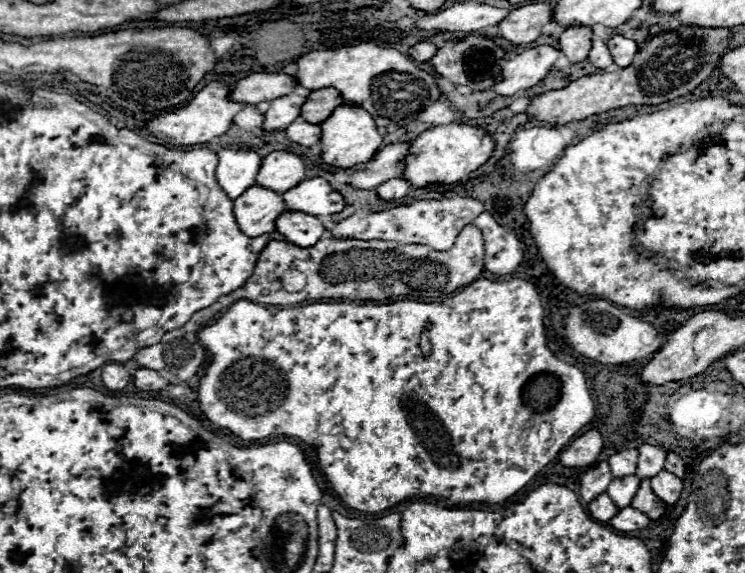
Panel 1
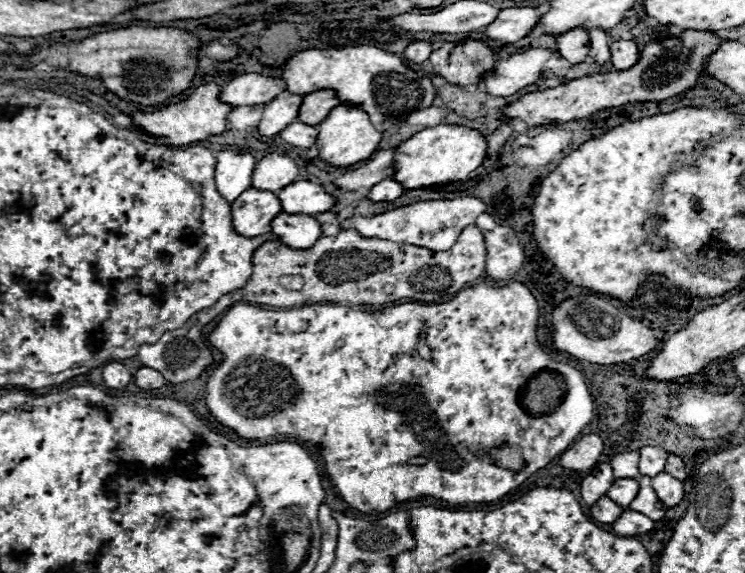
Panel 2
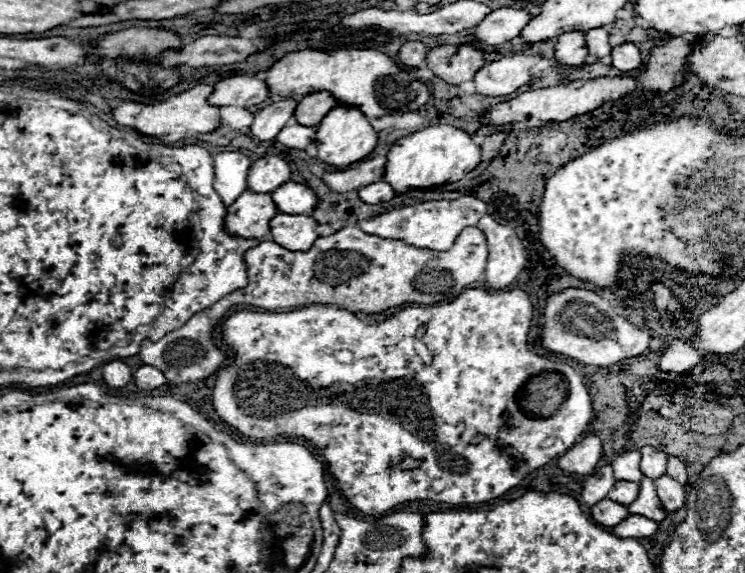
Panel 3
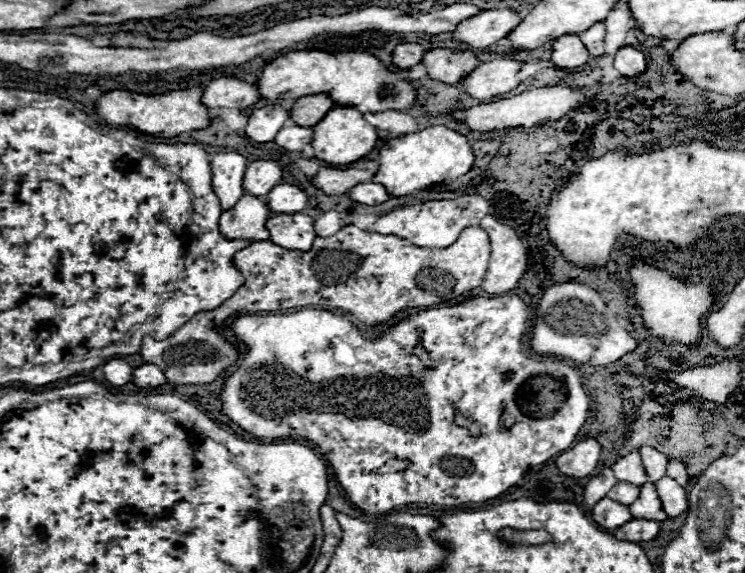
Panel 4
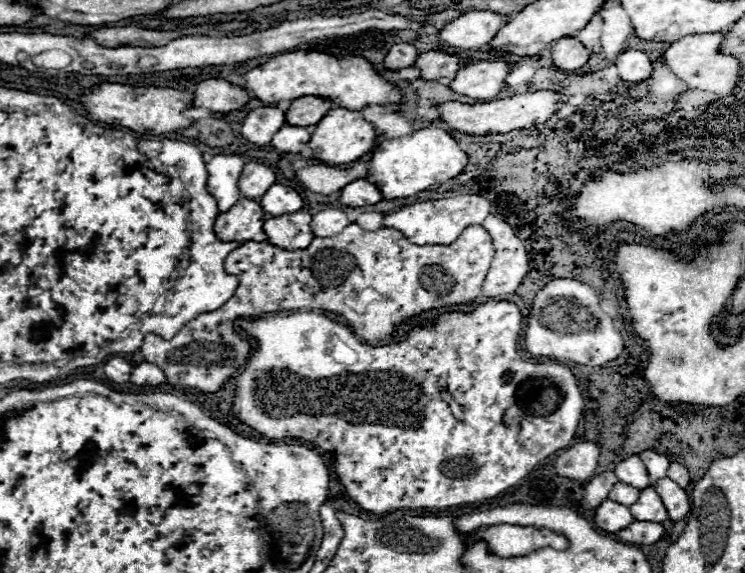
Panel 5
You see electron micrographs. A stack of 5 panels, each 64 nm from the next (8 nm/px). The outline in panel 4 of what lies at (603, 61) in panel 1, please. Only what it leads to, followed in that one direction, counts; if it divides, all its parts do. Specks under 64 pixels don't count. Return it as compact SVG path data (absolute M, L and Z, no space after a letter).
M598 22L598 24L590 26L588 30L580 32L578 36L582 38L590 56L602 56L604 54L604 22Z

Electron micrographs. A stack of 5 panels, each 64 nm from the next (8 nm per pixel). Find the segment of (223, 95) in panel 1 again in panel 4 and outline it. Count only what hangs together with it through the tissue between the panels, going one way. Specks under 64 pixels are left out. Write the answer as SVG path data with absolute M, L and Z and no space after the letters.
M202 88L174 90L168 94L136 94L130 90L112 90L104 92L96 100L94 110L108 124L120 124L128 128L138 128L146 134L164 134L164 138L174 138L182 132L200 130L208 126L210 118L206 116L206 106L200 104L200 96Z

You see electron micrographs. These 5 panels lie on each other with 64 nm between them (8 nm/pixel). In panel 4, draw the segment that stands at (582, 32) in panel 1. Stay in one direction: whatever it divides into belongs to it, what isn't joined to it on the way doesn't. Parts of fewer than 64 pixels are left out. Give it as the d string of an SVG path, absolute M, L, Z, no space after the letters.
M566 34L552 42L552 62L558 68L578 68L590 58L578 34Z

